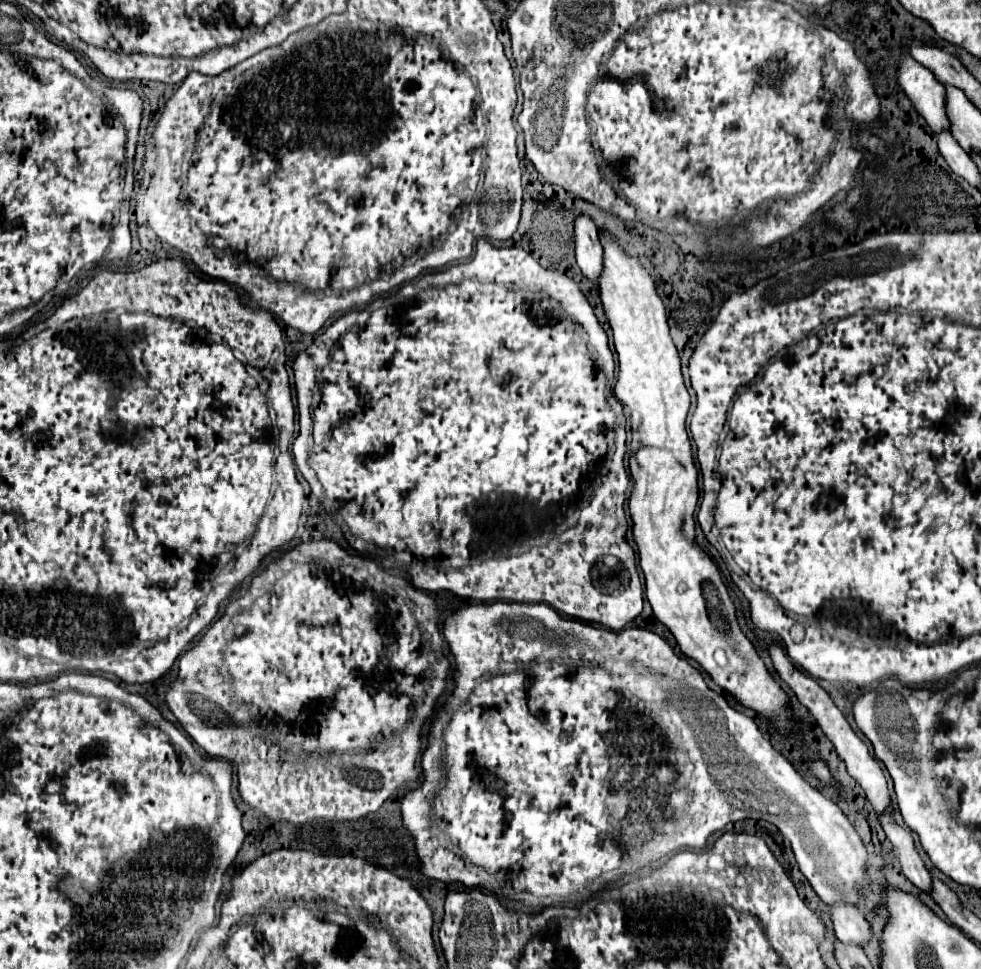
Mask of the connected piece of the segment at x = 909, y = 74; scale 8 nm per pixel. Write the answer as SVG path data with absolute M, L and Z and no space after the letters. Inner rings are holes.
M902 56L898 62L898 84L914 104L916 112L928 122L934 132L950 128L944 110L944 86L928 68L924 68L912 56Z

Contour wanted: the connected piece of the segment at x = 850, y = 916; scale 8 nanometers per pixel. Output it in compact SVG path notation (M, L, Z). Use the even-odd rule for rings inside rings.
M842 904L842 906L830 906L832 910L832 922L834 922L834 932L836 938L844 944L858 944L858 946L866 946L872 940L872 928L868 922L864 922L864 918L860 916L858 910L854 910L854 906L850 904Z

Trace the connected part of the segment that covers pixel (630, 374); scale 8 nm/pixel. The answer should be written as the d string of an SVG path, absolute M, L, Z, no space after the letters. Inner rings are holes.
M600 234L604 246L604 272L600 276L600 300L606 310L606 318L612 328L614 348L618 352L618 382L614 388L616 398L630 410L632 422L632 442L630 442L630 476L634 482L630 496L630 516L632 532L640 554L640 568L644 572L646 598L652 604L654 616L668 626L674 634L682 654L696 660L710 678L726 692L736 696L736 700L768 718L776 720L776 728L782 734L794 730L788 712L788 696L774 682L772 674L766 670L764 662L758 658L752 642L742 634L736 622L736 608L728 596L722 576L710 556L694 542L694 510L698 504L698 470L692 460L692 448L686 434L686 416L690 410L690 394L684 386L680 372L678 350L668 334L666 310L656 292L654 280L646 268L622 252L620 246L612 242L608 234Z

